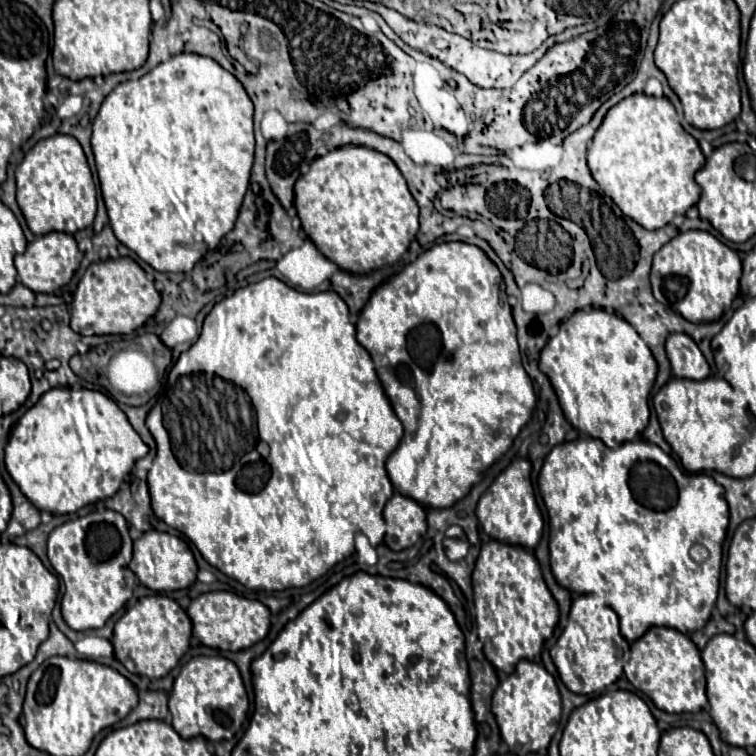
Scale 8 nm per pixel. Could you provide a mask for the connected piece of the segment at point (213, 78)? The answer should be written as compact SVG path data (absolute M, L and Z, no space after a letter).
M181 53L181 55L171 57L165 63L157 65L149 75L141 77L133 85L117 85L105 97L105 101L101 105L101 117L97 113L97 117L93 121L91 147L93 147L93 155L95 155L101 195L103 195L107 215L109 215L109 223L111 223L115 237L125 247L135 251L155 271L161 271L161 273L189 271L205 253L213 251L219 245L219 241L233 229L233 223L237 219L237 211L239 211L243 195L249 187L249 173L251 173L251 165L253 165L253 149L255 149L253 103L251 103L249 95L245 93L243 85L229 71L225 71L217 61L213 61L209 57L193 55L193 53Z

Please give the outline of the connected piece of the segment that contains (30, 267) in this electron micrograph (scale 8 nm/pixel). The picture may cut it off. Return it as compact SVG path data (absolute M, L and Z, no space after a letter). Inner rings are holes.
M47 233L37 237L33 243L27 245L27 251L15 257L15 267L19 273L19 281L33 289L33 293L53 293L61 287L65 287L73 273L79 269L79 249L69 233Z

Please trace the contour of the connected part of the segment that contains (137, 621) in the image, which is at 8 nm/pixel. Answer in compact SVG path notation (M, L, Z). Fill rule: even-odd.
M147 595L139 599L113 629L113 649L115 657L125 665L127 671L143 675L149 679L165 677L185 655L191 639L191 621L187 613L177 605L177 601L167 595Z

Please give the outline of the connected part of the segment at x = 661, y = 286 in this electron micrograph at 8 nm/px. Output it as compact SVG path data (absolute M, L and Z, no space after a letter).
M685 231L665 243L653 257L653 297L691 323L717 321L731 307L741 279L739 255L707 231Z

